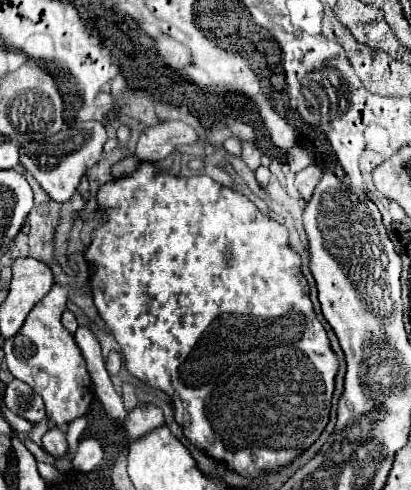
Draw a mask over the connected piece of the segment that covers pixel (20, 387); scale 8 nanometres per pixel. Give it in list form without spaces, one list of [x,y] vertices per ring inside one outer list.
[[[13,379],[7,385],[3,401],[15,415],[19,415],[31,423],[39,423],[45,417],[45,403],[43,403],[41,395],[35,393],[27,383],[23,383],[19,379]]]

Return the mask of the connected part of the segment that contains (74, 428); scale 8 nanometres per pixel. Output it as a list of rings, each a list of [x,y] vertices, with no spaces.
[[[85,416],[79,417],[73,420],[68,427],[66,438],[68,439],[69,449],[67,451],[67,459],[71,461],[71,457],[73,457],[74,452],[77,447],[78,440],[83,434],[84,429],[87,425],[87,419]]]

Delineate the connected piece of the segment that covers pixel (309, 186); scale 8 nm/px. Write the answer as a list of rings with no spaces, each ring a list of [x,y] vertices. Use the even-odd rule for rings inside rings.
[[[309,165],[303,171],[295,173],[295,187],[297,187],[297,191],[301,193],[303,199],[311,199],[313,189],[317,187],[321,175],[323,175],[323,171],[317,165]]]

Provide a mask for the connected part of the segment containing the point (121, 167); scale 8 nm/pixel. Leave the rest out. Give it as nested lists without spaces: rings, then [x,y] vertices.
[[[125,157],[125,159],[117,161],[115,165],[111,165],[111,177],[119,179],[119,177],[125,177],[125,175],[131,175],[139,167],[139,163],[141,161],[137,157]]]

